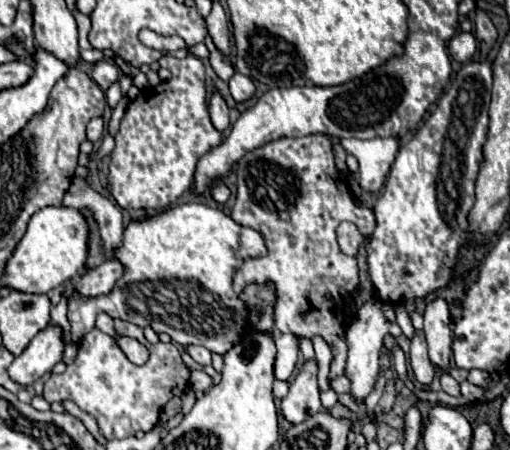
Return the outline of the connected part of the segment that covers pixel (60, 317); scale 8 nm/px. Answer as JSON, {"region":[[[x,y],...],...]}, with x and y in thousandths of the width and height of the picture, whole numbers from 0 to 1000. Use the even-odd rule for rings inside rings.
{"region":[[[127,656],[120,660],[116,678],[100,687],[100,709],[104,709],[100,718],[116,722],[124,731],[124,758],[135,762],[139,758],[139,736],[135,736],[135,713],[131,713],[131,660]]]}

